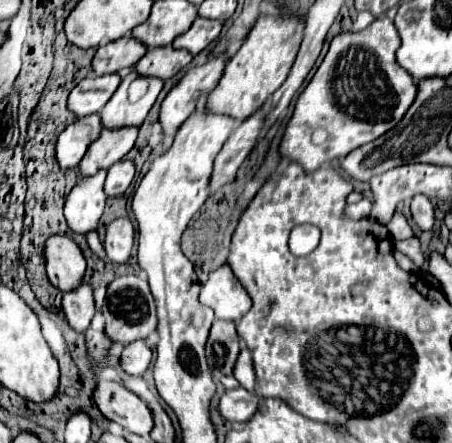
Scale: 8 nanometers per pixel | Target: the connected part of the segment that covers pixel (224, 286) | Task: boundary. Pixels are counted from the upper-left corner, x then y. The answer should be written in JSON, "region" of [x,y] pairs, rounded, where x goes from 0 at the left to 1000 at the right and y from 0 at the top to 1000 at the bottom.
{"region":[[[504,598],[482,603],[465,616],[460,634],[442,657],[442,684],[465,693],[478,720],[496,725],[527,725],[558,693],[558,675],[527,639]]]}

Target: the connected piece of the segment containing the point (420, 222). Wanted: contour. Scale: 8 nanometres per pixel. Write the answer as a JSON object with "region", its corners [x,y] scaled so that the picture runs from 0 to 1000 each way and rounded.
{"region":[[[920,440],[912,449],[907,472],[912,472],[912,494],[920,499],[920,508],[934,521],[951,521],[960,508],[960,463],[951,458],[951,449],[938,440]]]}

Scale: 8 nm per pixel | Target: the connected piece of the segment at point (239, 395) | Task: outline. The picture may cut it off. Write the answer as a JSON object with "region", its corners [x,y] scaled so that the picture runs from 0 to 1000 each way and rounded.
{"region":[[[527,874],[527,878],[500,883],[491,892],[482,923],[500,950],[535,950],[540,955],[566,932],[571,910],[575,910],[575,901],[562,887]]]}

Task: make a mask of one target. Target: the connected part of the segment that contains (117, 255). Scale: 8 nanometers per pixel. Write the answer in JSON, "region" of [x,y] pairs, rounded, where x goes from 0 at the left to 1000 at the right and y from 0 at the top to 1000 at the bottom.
{"region":[[[283,490],[257,494],[235,512],[235,540],[230,562],[235,580],[248,594],[279,594],[288,585],[288,562],[296,544],[296,512]]]}

